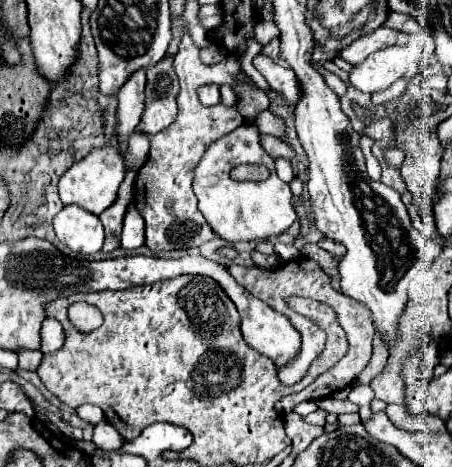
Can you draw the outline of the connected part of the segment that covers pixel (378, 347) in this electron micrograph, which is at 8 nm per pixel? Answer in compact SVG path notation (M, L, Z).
M379 333L374 334L372 357L364 371L358 376L358 382L360 384L369 385L383 370L387 363L388 356L388 346Z

